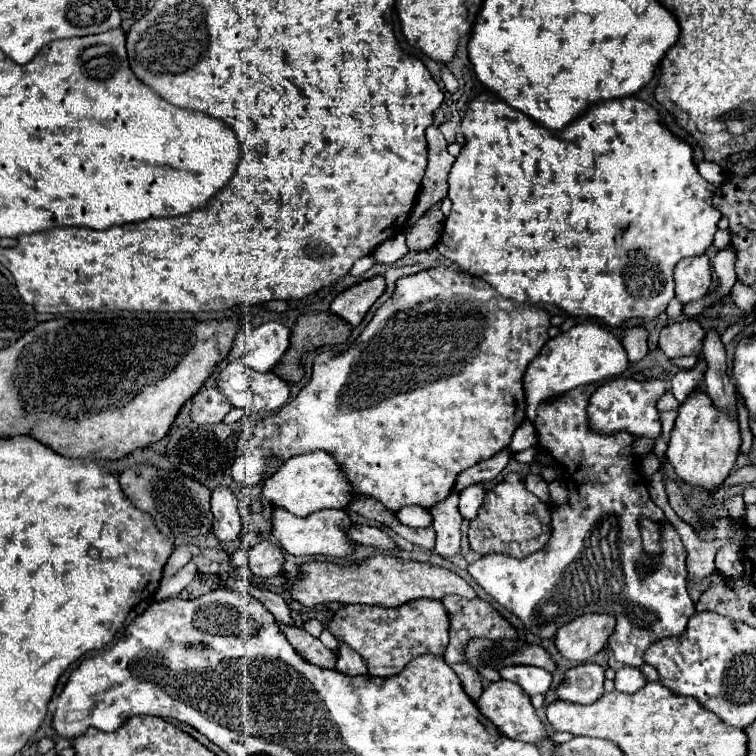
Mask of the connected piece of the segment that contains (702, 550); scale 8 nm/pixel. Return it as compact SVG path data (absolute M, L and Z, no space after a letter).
M673 516L671 524L677 530L677 534L687 550L687 580L689 582L703 580L705 576L709 576L715 570L715 554L717 554L719 546L715 546L713 542L703 542L695 534L695 530L677 516Z

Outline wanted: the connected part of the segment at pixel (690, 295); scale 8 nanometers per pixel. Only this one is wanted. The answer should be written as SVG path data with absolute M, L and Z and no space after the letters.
M695 256L689 260L681 260L675 266L675 298L681 304L689 304L693 300L703 298L709 292L711 286L711 268L709 268L709 258Z

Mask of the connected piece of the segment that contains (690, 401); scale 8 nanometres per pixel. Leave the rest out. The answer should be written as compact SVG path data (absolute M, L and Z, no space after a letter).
M705 392L689 394L689 398L679 406L679 416L667 448L667 458L675 468L675 474L685 484L715 492L729 476L737 460L737 448L741 448L737 420L729 420L725 412L717 412Z

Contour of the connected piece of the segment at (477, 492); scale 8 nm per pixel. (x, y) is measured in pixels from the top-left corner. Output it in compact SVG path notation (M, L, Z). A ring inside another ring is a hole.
M471 484L461 492L459 514L463 516L463 520L473 520L477 516L479 506L483 504L483 496L485 496L485 490L481 488L481 484Z

